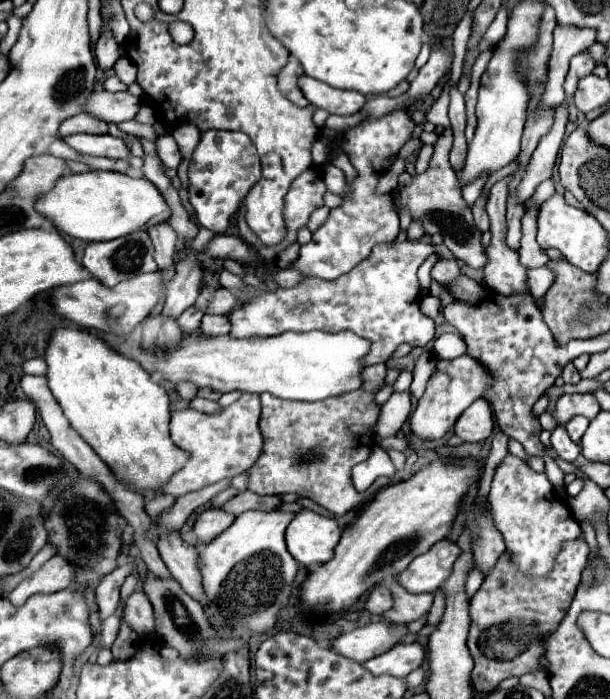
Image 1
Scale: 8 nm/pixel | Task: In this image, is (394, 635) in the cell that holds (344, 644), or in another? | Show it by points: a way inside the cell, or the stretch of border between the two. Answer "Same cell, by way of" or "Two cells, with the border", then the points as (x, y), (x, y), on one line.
Same cell, by way of (369, 640)

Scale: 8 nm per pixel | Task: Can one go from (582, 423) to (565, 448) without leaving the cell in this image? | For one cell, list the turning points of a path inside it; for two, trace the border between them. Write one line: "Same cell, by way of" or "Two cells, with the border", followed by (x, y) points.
Two cells, with the border (563, 425), (563, 427), (566, 429), (566, 432), (568, 432), (568, 434), (570, 435), (570, 438), (574, 442), (580, 444)

